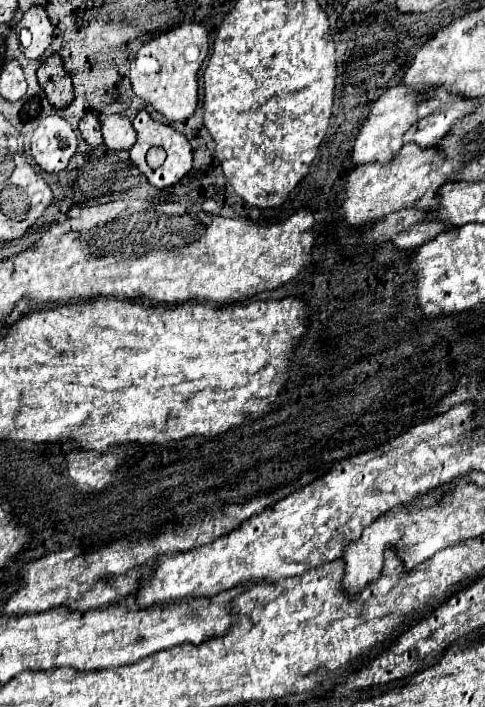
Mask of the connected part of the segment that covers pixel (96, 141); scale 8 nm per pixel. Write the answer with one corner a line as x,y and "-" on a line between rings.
94,113
86,115
86,117
80,121
80,133
82,133
82,137
84,137
84,141
86,141
88,145
92,145
92,147
102,145
104,139
102,139
98,115
94,115

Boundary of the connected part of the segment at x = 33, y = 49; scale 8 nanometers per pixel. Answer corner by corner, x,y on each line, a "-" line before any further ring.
32,7
17,23
20,43
28,59
38,59
44,55
46,47
52,41
52,25
42,7

